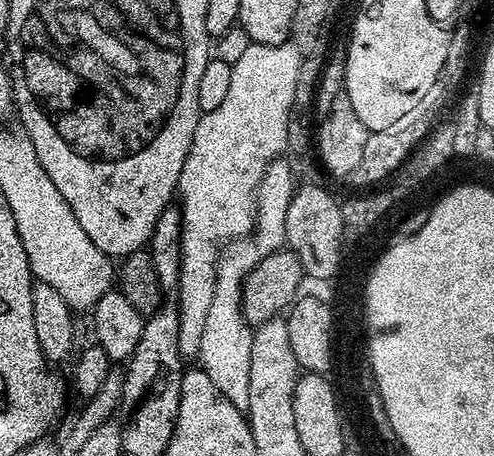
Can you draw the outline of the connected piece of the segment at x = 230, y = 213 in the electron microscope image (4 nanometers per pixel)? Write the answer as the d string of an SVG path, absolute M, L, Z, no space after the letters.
M293 42L278 44L277 46L265 46L264 44L251 44L245 50L241 58L231 65L233 70L233 83L229 86L229 94L222 100L221 106L217 110L202 113L197 122L197 130L193 130L193 142L189 146L189 154L185 158L185 166L181 166L181 178L179 179L178 195L183 196L181 211L183 214L183 243L185 245L185 255L183 257L183 272L179 276L179 286L177 289L178 303L181 305L181 315L179 318L179 351L184 357L195 358L199 355L199 347L203 341L203 331L205 330L205 318L209 318L209 306L213 306L213 294L215 293L215 275L219 273L219 262L221 253L229 244L235 243L236 240L244 239L251 235L257 224L257 193L259 184L263 176L267 173L267 167L270 166L276 158L284 155L287 148L287 124L291 121L291 107L293 98L297 90L297 82L301 70L305 66L303 60L304 53Z

